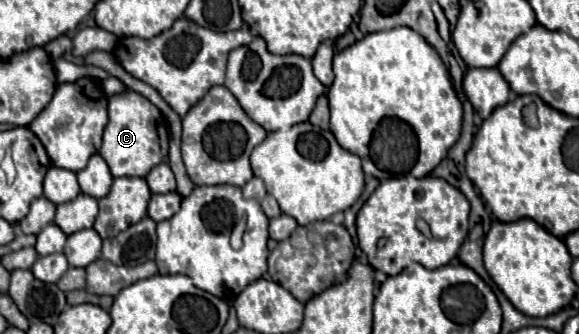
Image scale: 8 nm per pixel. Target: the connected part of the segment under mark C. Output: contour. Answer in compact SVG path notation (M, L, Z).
M132 89L116 93L108 99L108 125L104 129L104 143L100 155L108 163L114 177L146 177L148 171L162 163L168 155L168 129L156 105Z

